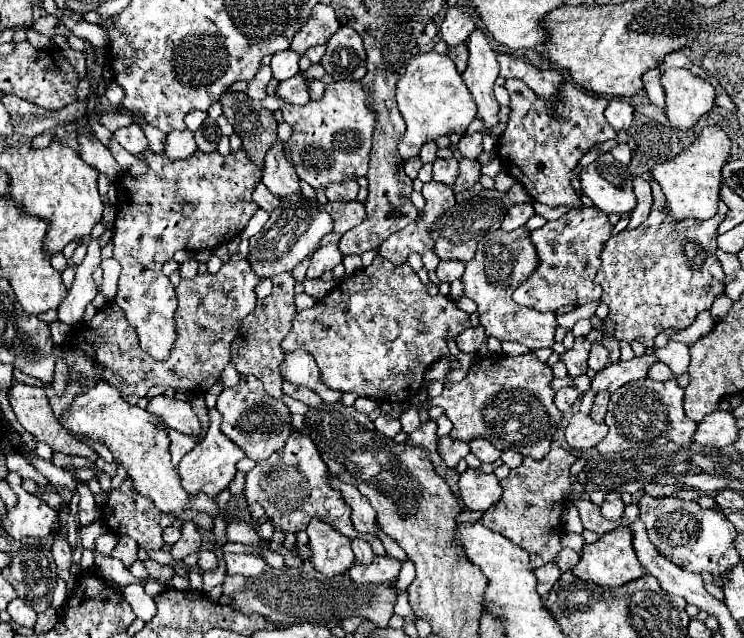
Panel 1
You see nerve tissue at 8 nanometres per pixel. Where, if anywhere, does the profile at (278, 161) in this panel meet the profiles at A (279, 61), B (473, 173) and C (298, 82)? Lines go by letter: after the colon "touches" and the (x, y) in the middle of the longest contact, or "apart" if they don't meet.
A: apart
B: apart
C: apart

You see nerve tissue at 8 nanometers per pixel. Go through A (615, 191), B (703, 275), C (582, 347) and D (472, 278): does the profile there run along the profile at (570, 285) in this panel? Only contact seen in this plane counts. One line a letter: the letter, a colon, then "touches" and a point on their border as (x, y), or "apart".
A: touches (600, 209)
B: touches (598, 268)
C: apart
D: touches (526, 278)

